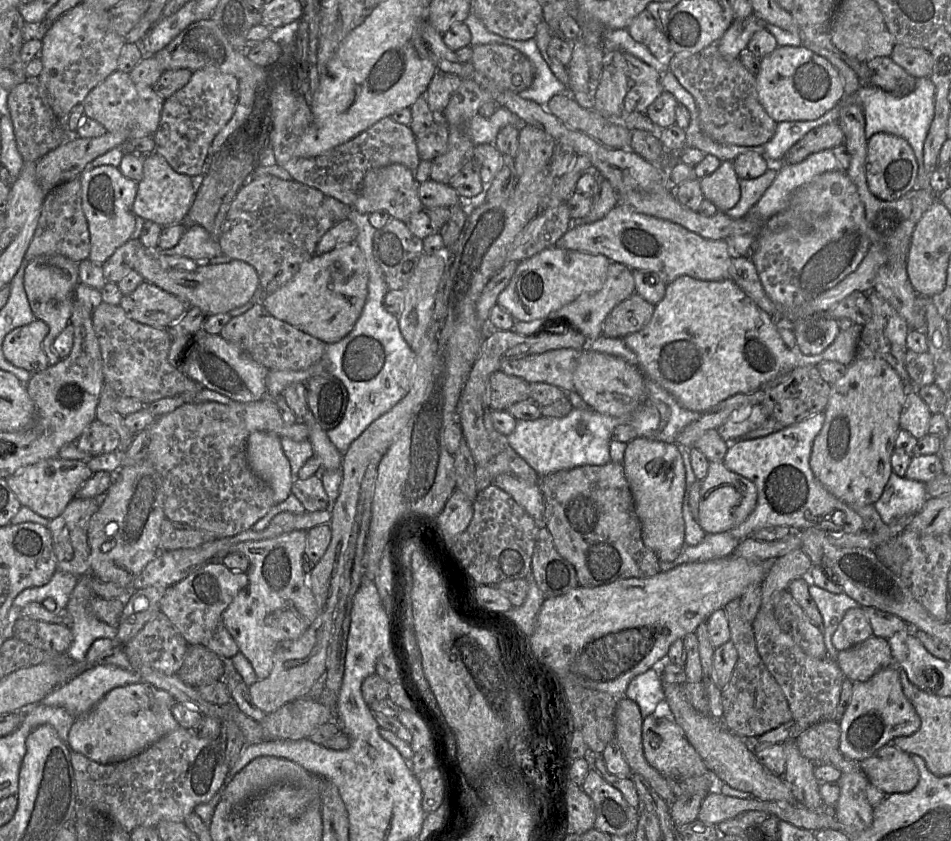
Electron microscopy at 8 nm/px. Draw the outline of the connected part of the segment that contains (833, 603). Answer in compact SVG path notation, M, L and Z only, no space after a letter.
M807 578L807 581L809 593L814 599L823 618L822 632L828 657L837 662L839 651L832 643L832 636L837 630L845 613L851 608L860 607L860 605L845 592L834 594L815 585L812 579Z

